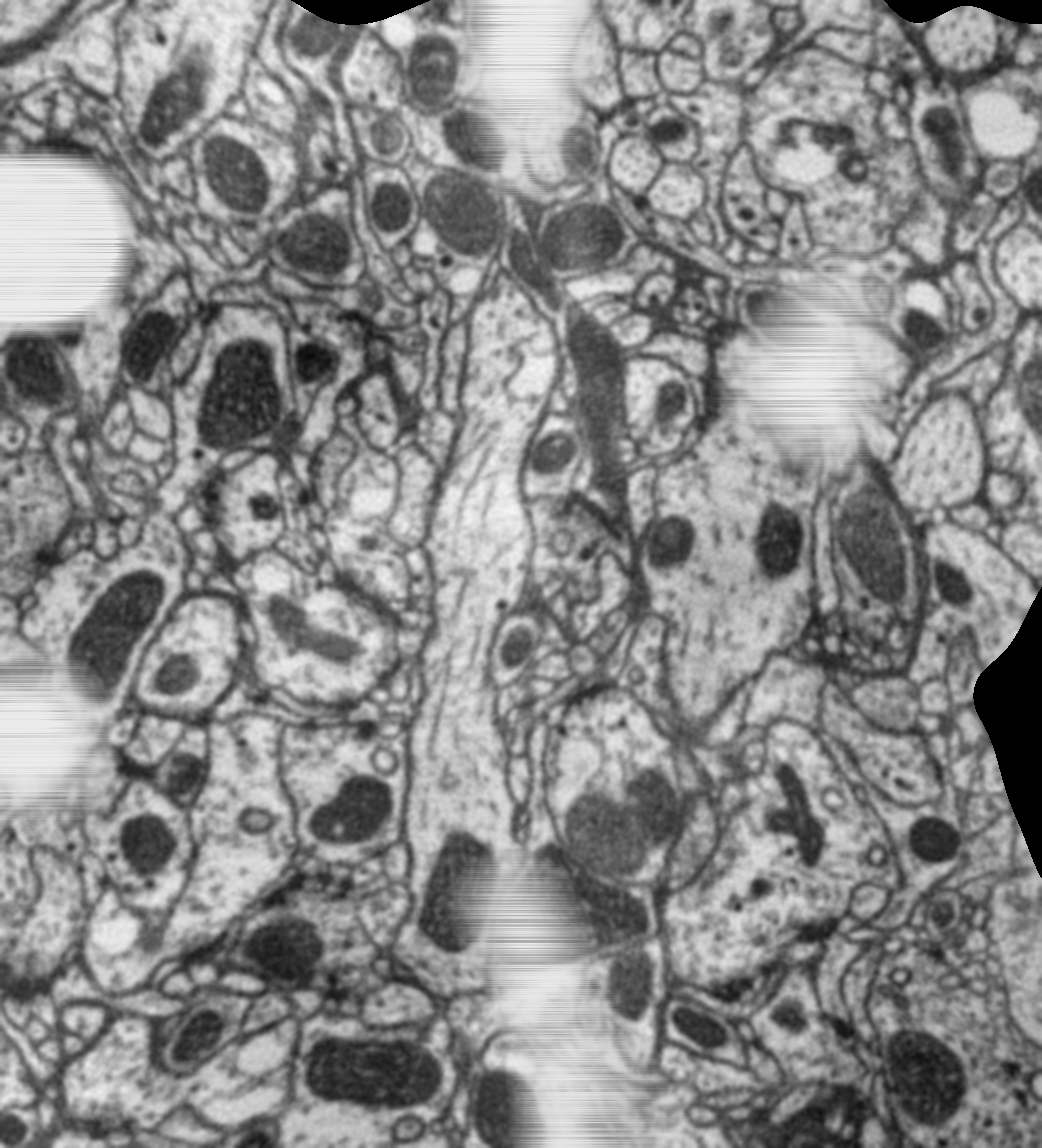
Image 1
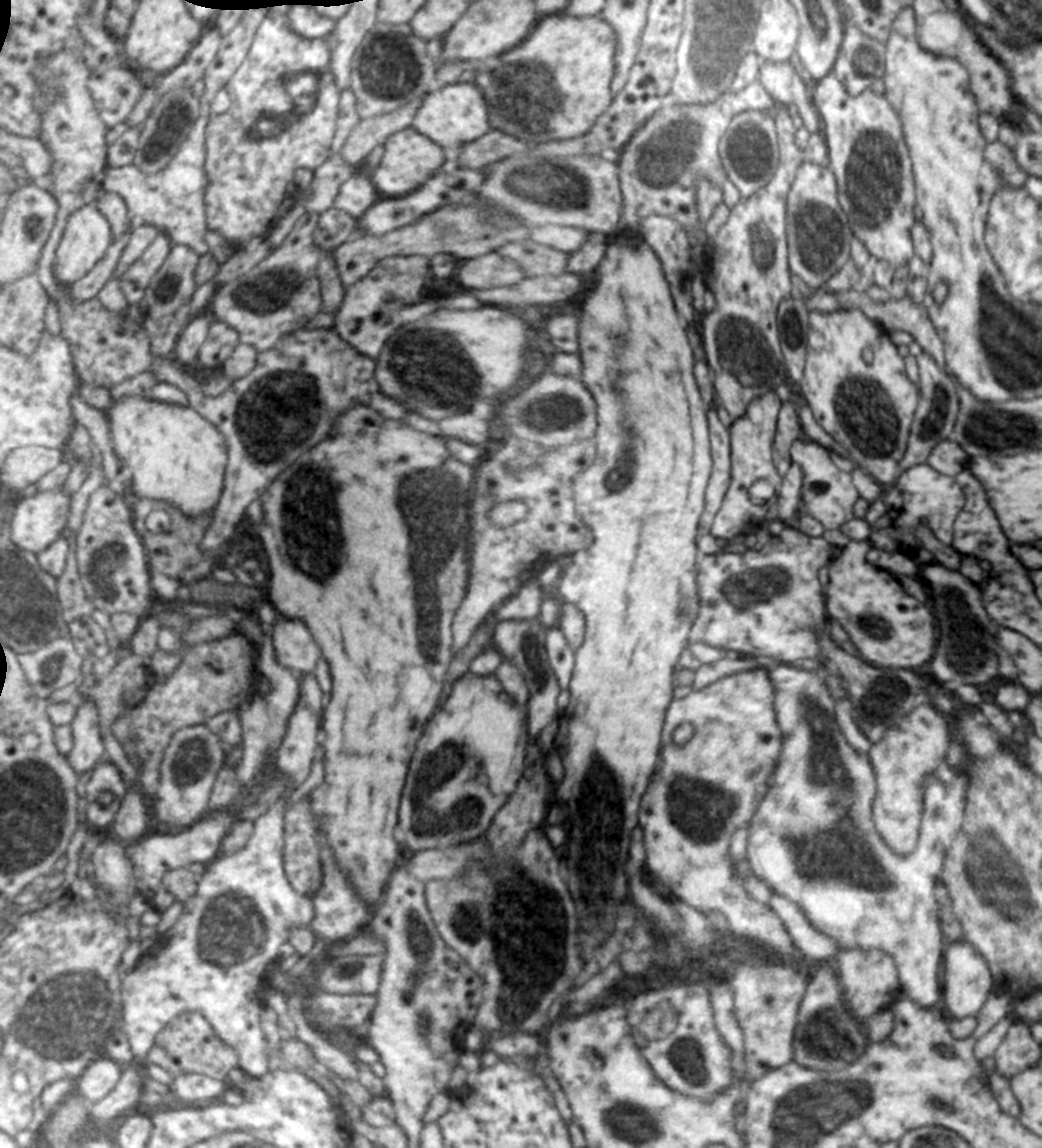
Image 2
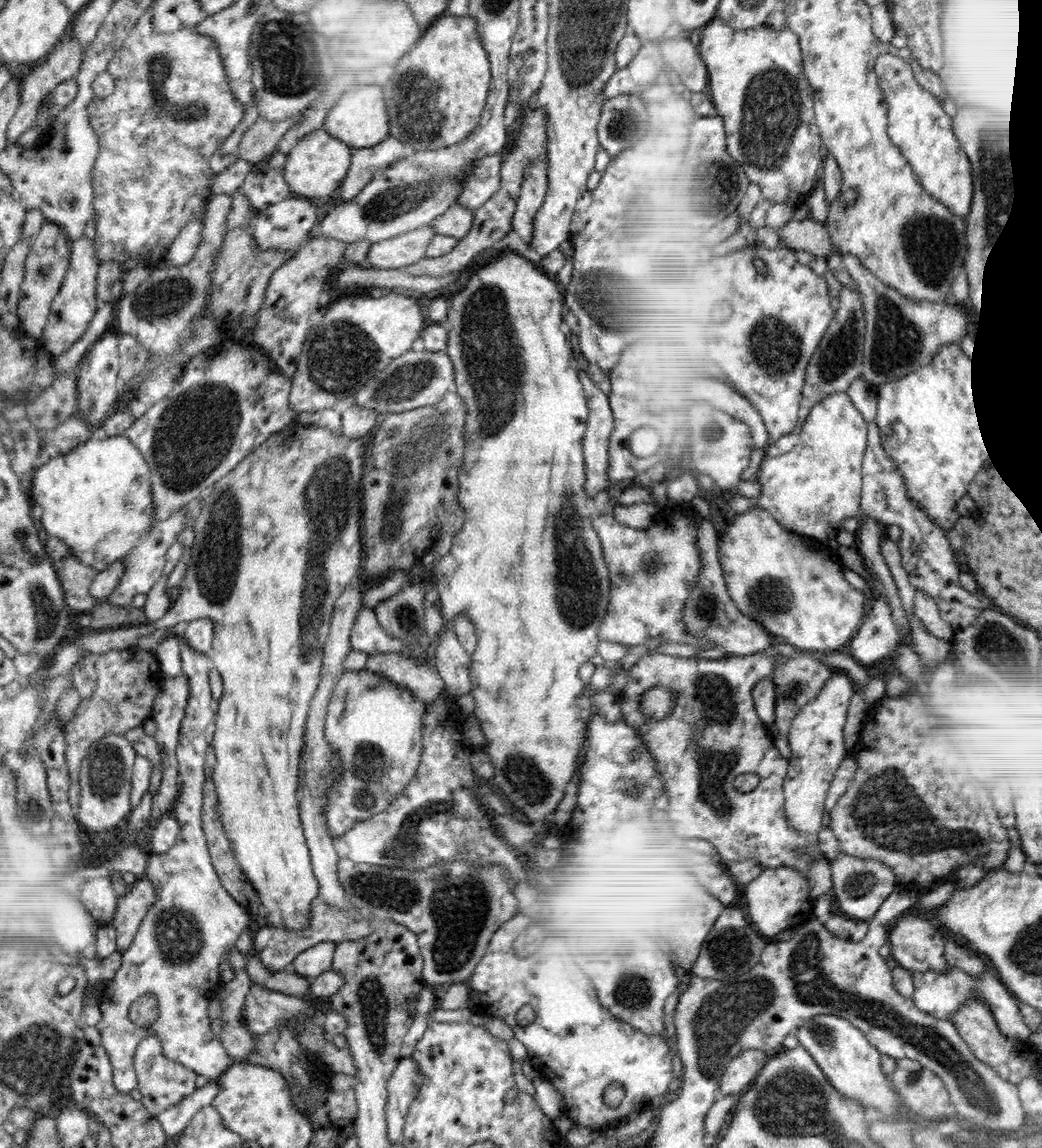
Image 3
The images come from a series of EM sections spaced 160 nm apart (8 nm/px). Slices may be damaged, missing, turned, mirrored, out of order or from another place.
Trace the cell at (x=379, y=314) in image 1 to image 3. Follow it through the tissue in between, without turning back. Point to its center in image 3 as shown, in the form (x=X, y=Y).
(x=622, y=122)

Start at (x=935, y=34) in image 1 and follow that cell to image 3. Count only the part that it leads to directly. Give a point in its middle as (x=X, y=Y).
(x=32, y=22)

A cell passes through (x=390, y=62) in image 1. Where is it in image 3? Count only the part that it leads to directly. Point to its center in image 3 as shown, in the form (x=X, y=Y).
(x=650, y=9)

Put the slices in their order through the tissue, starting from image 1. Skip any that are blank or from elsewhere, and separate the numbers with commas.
1, 2, 3

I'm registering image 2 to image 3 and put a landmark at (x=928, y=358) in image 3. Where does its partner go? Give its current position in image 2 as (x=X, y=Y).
(x=1018, y=444)

